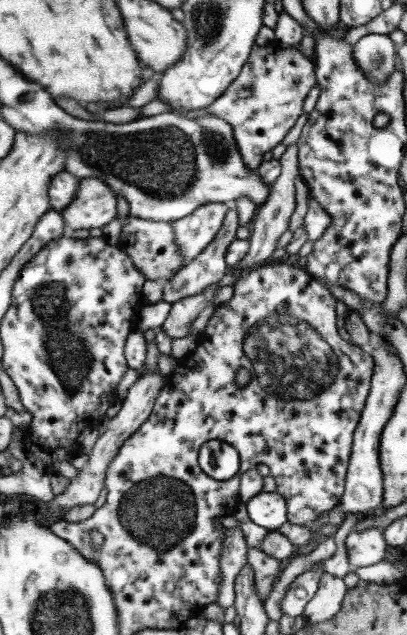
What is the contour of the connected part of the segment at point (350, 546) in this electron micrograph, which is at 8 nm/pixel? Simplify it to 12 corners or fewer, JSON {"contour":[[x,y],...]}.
{"contour":[[382,529],[351,530],[345,554],[351,569],[388,558]]}

